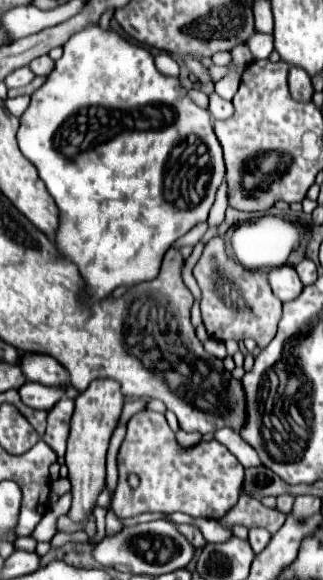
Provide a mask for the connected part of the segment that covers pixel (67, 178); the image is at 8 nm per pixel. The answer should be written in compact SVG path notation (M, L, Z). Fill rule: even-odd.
M89 23L81 31L73 33L71 39L63 45L63 57L59 61L55 61L55 69L47 75L47 81L31 95L31 105L27 107L27 111L21 117L21 127L19 127L17 139L19 139L21 153L37 167L39 177L43 179L49 195L55 199L55 203L59 207L61 223L59 223L59 231L57 231L57 249L79 267L81 277L87 281L87 287L97 301L103 299L105 295L111 295L111 291L119 285L137 285L137 283L155 279L159 275L159 267L161 267L161 259L163 259L165 251L181 235L191 231L197 223L207 221L209 209L215 201L215 193L225 177L221 145L213 133L213 115L207 109L199 109L191 101L191 97L187 95L187 89L181 85L181 81L177 77L167 77L157 71L149 49L125 41L113 29L103 29L99 23ZM163 179L185 179L185 183L189 183L189 191L185 191L185 203L189 203L189 207L177 207L177 203L173 203L173 199L169 199L169 195L163 193Z

